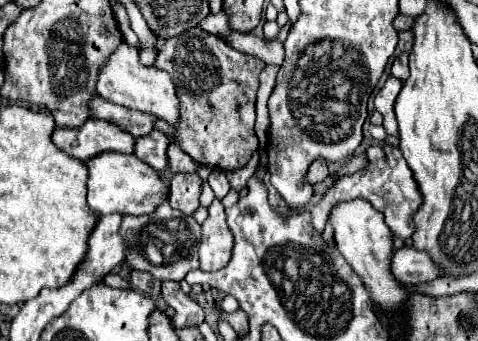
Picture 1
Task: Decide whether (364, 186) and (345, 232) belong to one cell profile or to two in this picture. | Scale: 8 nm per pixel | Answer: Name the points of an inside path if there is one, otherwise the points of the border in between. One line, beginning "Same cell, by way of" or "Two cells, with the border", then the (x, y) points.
Two cells, with the border (327, 224), (329, 210), (334, 205), (341, 203), (343, 200), (362, 198), (369, 201), (374, 206), (374, 209), (382, 213), (384, 221), (390, 229)

